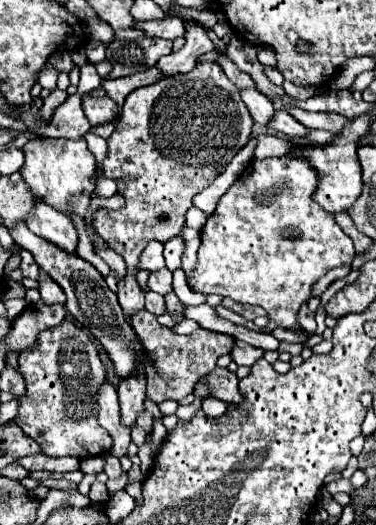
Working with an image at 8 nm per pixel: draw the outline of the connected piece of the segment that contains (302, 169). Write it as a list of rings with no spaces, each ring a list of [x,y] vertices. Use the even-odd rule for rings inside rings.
[[[281,156],[253,160],[237,178],[237,182],[225,192],[225,196],[221,196],[215,212],[209,216],[201,230],[197,266],[191,274],[191,278],[195,278],[195,288],[199,288],[199,276],[205,276],[205,288],[211,290],[211,294],[229,296],[239,304],[261,306],[267,310],[269,318],[277,322],[277,326],[301,326],[297,322],[297,312],[301,304],[309,300],[311,286],[331,268],[351,264],[355,258],[351,238],[335,224],[331,214],[327,214],[323,208],[319,208],[319,204],[315,204],[315,200],[311,200],[315,184],[315,170],[303,158]]]

